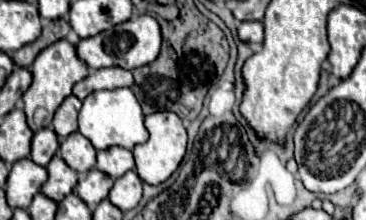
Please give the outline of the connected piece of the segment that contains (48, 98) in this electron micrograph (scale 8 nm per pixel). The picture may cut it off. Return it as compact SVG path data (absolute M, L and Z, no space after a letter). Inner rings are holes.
M59 40L57 44L51 44L49 48L45 48L45 52L41 52L41 56L37 56L37 60L31 66L31 74L33 74L33 84L29 86L29 90L23 94L23 102L25 102L25 114L27 114L27 122L29 128L33 132L39 130L39 126L33 122L33 112L37 108L45 108L49 114L53 114L61 102L71 94L73 84L77 84L79 80L87 78L89 68L87 64L77 56L77 48L75 44L69 44L67 40Z

